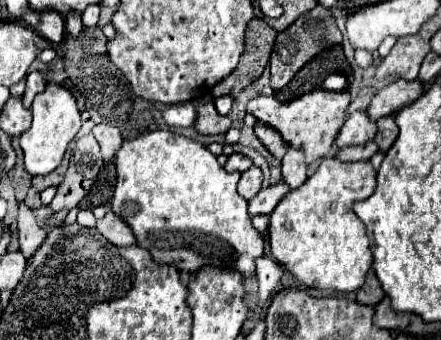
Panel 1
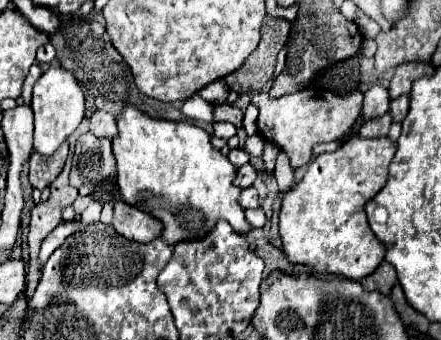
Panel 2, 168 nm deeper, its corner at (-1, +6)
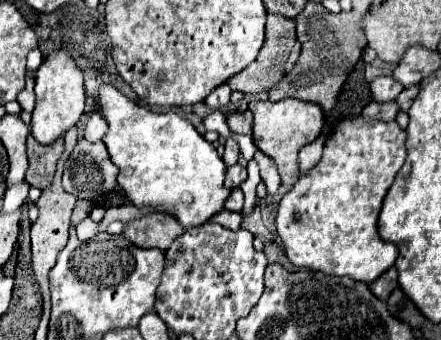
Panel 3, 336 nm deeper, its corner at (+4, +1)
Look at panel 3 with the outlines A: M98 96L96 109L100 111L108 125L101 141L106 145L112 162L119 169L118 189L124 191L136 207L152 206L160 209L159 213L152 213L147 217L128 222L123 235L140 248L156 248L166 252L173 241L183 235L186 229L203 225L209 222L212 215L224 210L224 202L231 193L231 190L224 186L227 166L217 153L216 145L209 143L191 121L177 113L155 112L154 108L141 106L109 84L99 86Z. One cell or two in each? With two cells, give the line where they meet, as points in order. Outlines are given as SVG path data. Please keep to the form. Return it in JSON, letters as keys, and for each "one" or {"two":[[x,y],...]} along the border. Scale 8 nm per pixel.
{"A":{"two":[[160,211],[171,214],[185,229]]}}

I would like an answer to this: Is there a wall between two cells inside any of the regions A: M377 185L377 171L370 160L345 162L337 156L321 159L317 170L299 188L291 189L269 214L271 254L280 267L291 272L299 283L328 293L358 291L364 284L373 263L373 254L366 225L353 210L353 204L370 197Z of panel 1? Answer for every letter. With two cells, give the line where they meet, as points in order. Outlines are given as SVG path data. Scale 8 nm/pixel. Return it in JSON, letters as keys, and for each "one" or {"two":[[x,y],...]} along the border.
{"A":"one"}

